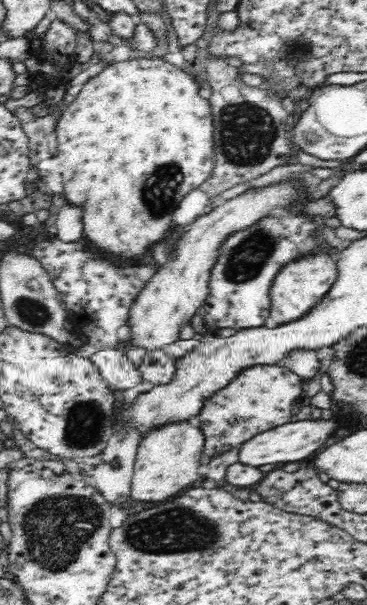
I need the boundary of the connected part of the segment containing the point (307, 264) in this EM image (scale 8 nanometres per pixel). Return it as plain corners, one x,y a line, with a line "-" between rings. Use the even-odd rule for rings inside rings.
318,251
306,257
300,257
282,269
275,275
270,289
271,315
273,323
284,324
296,321
300,317
312,312
322,301
322,297
328,293
332,283
337,279
336,257
328,252

